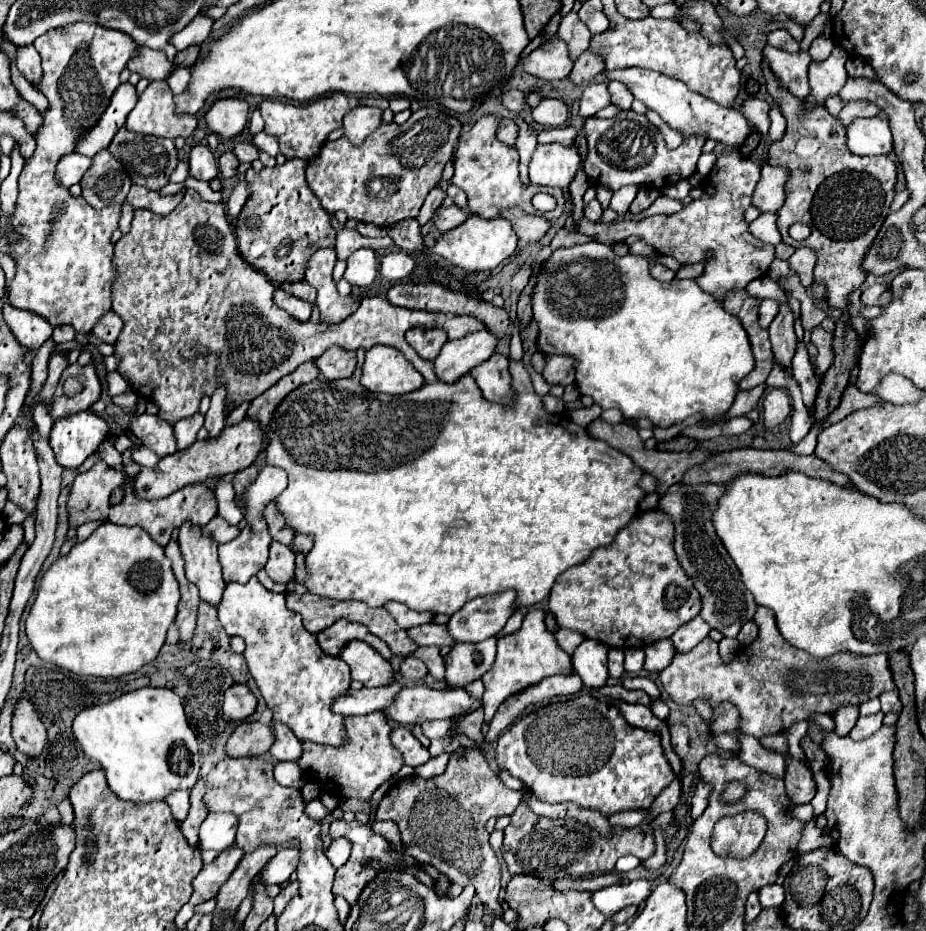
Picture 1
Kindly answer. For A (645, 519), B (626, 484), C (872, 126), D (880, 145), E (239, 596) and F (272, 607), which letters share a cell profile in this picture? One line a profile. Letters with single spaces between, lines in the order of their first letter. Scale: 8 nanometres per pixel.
A
B
C D
E F

